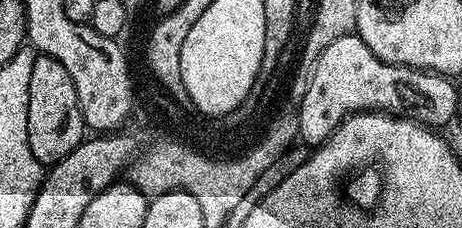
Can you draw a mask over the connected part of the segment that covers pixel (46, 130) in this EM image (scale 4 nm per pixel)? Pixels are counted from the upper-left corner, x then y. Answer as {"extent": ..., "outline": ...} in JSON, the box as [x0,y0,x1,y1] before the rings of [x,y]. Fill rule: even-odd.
{"extent":[28,56,86,168],"outline":[[[36,56],[28,67],[28,143],[30,152],[39,160],[40,165],[51,168],[62,161],[73,148],[85,141],[86,127],[84,117],[78,104],[78,96],[74,92],[74,80],[70,80],[70,72],[58,64],[58,60]]]}

